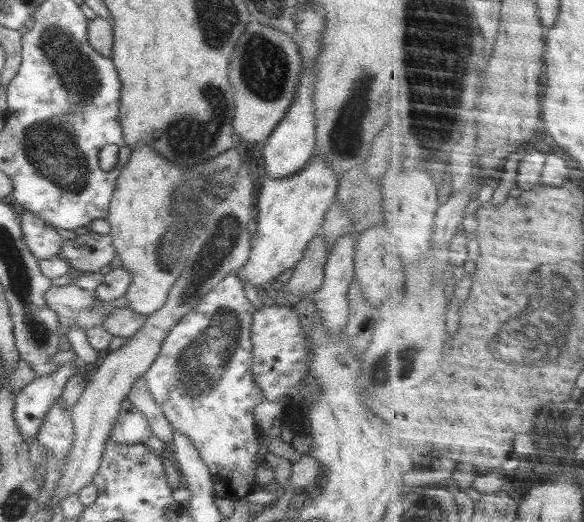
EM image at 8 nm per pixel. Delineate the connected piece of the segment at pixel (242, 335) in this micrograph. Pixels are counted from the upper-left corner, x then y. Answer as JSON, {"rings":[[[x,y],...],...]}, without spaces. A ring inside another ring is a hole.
{"rings":[[[236,272],[228,273],[221,282],[219,282],[207,295],[200,299],[200,302],[191,310],[188,311],[170,330],[167,337],[163,340],[160,352],[153,360],[150,368],[144,373],[143,378],[147,384],[147,389],[151,393],[153,400],[157,402],[162,409],[162,414],[169,420],[173,430],[180,431],[188,440],[193,442],[197,448],[200,458],[205,462],[211,474],[214,487],[215,497],[223,497],[223,499],[239,499],[246,497],[251,493],[255,486],[255,471],[259,466],[255,462],[255,457],[259,453],[259,442],[257,442],[256,431],[259,428],[256,426],[256,421],[253,419],[253,408],[259,403],[263,403],[263,390],[253,381],[250,365],[252,364],[252,341],[251,341],[251,322],[253,312],[256,310],[255,306],[251,304],[249,299],[245,296],[243,290],[242,279]]]}

